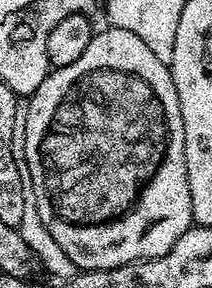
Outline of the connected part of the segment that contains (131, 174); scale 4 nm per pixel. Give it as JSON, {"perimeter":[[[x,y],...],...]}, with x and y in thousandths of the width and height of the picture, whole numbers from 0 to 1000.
{"perimeter":[[[524,90],[495,111],[458,108],[439,122],[425,160],[368,215],[330,215],[330,229],[245,236],[193,274],[179,313],[151,323],[127,351],[132,392],[108,392],[113,503],[123,535],[108,566],[123,573],[123,611],[142,649],[160,660],[160,688],[179,701],[179,757],[198,757],[198,785],[236,799],[255,840],[292,854],[311,882],[354,910],[363,934],[552,931],[637,903],[703,903],[783,882],[858,826],[882,792],[910,788],[906,691],[896,688],[896,632],[877,590],[877,507],[868,503],[868,441],[858,438],[858,382],[840,354],[840,313],[821,299],[811,240],[788,222],[745,215],[745,198],[651,132],[613,118],[613,104],[575,104]]]}

